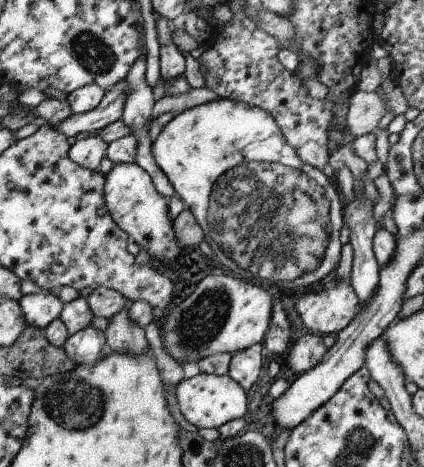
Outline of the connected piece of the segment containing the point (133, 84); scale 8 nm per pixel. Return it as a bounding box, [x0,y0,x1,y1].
[123,56,176,199]

